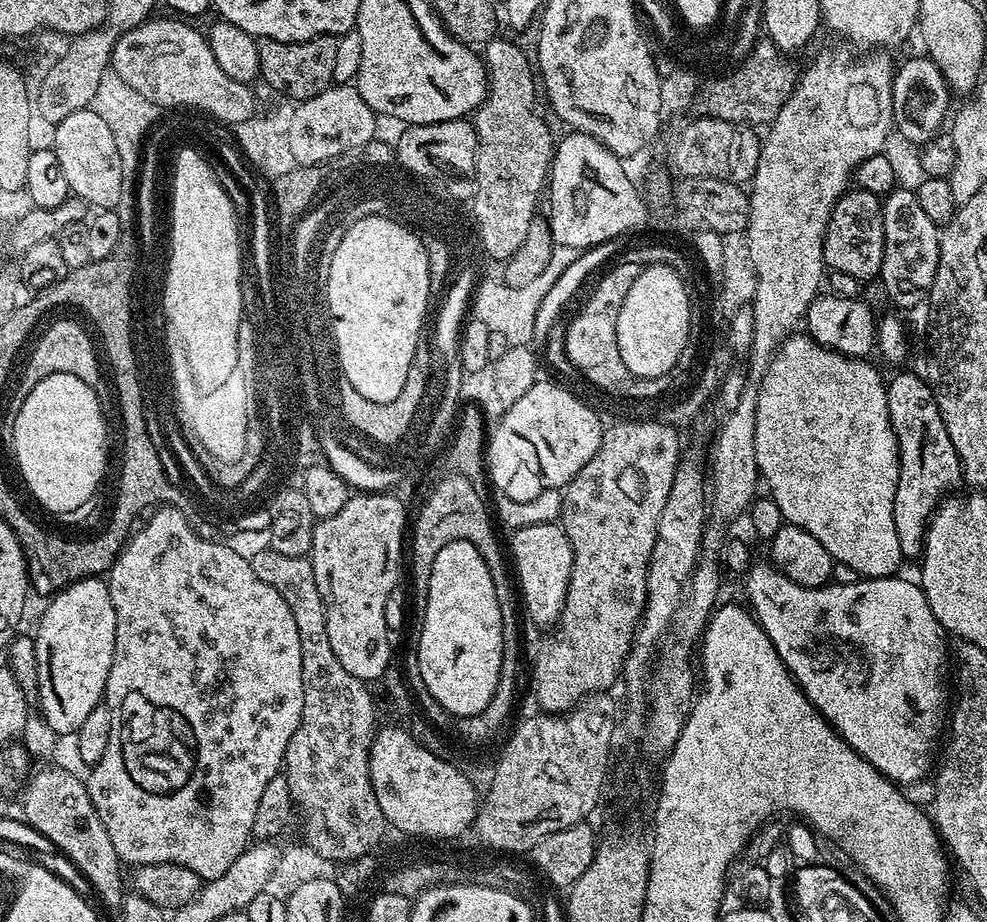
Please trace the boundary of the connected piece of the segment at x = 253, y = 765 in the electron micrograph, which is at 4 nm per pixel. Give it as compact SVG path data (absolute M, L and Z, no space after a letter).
M160 512L160 515L156 516L152 524L148 525L148 529L145 529L145 532L139 531L127 541L117 556L115 564L107 573L106 583L110 594L110 602L116 611L114 658L110 666L108 681L104 687L103 699L103 703L107 704L110 710L110 742L106 746L106 754L102 754L102 758L98 763L91 765L89 772L92 773L86 776L86 783L90 802L93 803L94 810L98 812L98 818L102 820L102 825L106 828L110 841L114 844L118 858L125 865L181 864L190 870L194 870L194 874L198 874L201 881L204 882L226 874L226 870L230 870L230 865L234 863L234 858L238 858L244 853L244 849L248 847L252 827L254 826L254 814L258 811L258 798L262 798L262 790L266 790L266 782L270 782L270 778L281 775L286 746L290 746L290 738L294 738L294 730L298 730L298 722L302 718L302 706L304 705L304 699L302 698L302 645L298 642L298 626L294 626L294 614L290 614L290 606L286 606L282 594L278 594L278 590L274 590L274 586L262 582L262 578L258 578L258 574L254 574L251 559L247 555L243 556L240 552L243 551L237 550L235 547L231 547L228 550L218 548L214 544L214 539L208 544L203 544L201 540L193 539L192 534L184 525L184 520L176 512Z

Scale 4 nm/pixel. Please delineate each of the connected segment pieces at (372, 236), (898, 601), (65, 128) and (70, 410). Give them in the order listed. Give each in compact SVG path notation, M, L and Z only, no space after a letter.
M387 215L363 217L346 230L330 265L330 307L336 313L336 334L341 341L341 356L346 378L370 402L389 404L402 394L406 374L421 347L419 334L425 327L424 315L430 300L430 270L417 233L403 228Z
M771 562L759 564L753 563L746 573L748 579L748 600L750 611L755 616L757 622L766 630L774 650L782 658L782 662L787 666L788 672L795 678L797 684L806 694L817 710L819 710L829 724L836 729L842 739L870 766L874 766L887 780L891 780L897 786L904 784L916 784L924 775L931 773L934 768L934 757L938 752L938 741L946 728L946 713L950 708L950 692L944 689L944 667L950 664L950 648L944 645L946 633L940 627L938 618L934 618L934 610L930 610L930 602L926 602L926 594L923 588L915 579L903 580L903 575L877 576L875 578L860 578L855 584L840 585L833 582L823 584L820 588L807 588L798 586L790 582Z
M86 107L74 114L66 114L66 118L62 118L55 128L50 144L62 166L62 174L66 174L71 195L82 198L93 209L115 209L126 187L126 173L110 126L106 126L106 122L91 107Z
M50 374L38 386L27 389L24 401L15 409L13 448L16 466L20 468L24 485L32 491L32 500L44 500L48 508L70 509L80 504L91 492L100 476L104 458L104 439L107 426L94 390L74 374Z

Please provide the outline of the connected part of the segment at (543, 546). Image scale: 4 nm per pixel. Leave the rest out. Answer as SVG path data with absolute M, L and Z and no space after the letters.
M559 523L518 528L511 533L511 536L510 560L514 565L514 580L518 585L523 611L528 611L528 616L534 623L551 625L557 619L560 605L564 603L564 592L568 588L572 569L570 542Z

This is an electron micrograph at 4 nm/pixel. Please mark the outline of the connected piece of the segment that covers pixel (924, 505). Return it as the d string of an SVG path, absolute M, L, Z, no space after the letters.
M900 372L893 380L887 381L886 387L890 422L900 447L900 477L894 494L894 530L898 530L901 553L905 557L919 557L924 550L928 521L937 504L959 489L956 487L962 484L962 469L927 379L912 372Z

